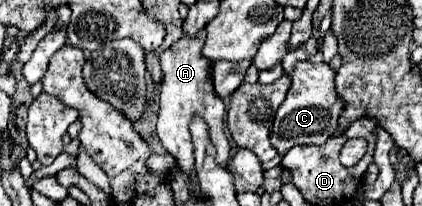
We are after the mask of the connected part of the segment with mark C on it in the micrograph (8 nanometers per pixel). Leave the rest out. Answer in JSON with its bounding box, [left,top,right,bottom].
[270,62,342,154]

